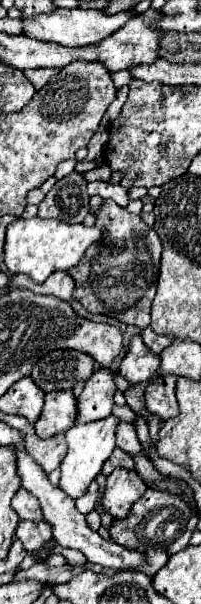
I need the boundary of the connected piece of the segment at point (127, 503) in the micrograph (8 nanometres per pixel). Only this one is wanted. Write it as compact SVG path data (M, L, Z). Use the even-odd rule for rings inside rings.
M113 469L107 477L105 495L103 495L103 509L111 517L125 517L131 505L147 491L147 485L137 477L135 471L129 469Z

